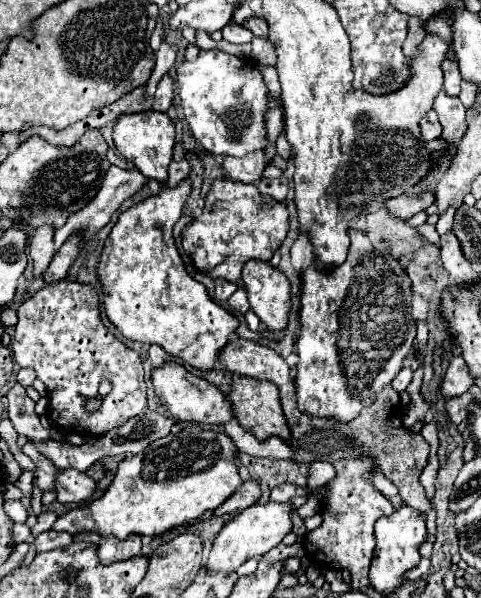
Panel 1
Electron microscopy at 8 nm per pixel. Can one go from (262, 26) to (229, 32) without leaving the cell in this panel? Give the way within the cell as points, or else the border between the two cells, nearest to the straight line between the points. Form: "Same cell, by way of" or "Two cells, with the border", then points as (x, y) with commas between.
Two cells, with the border (243, 24), (248, 29), (250, 29), (250, 31), (252, 31), (252, 33), (254, 33), (255, 36)

